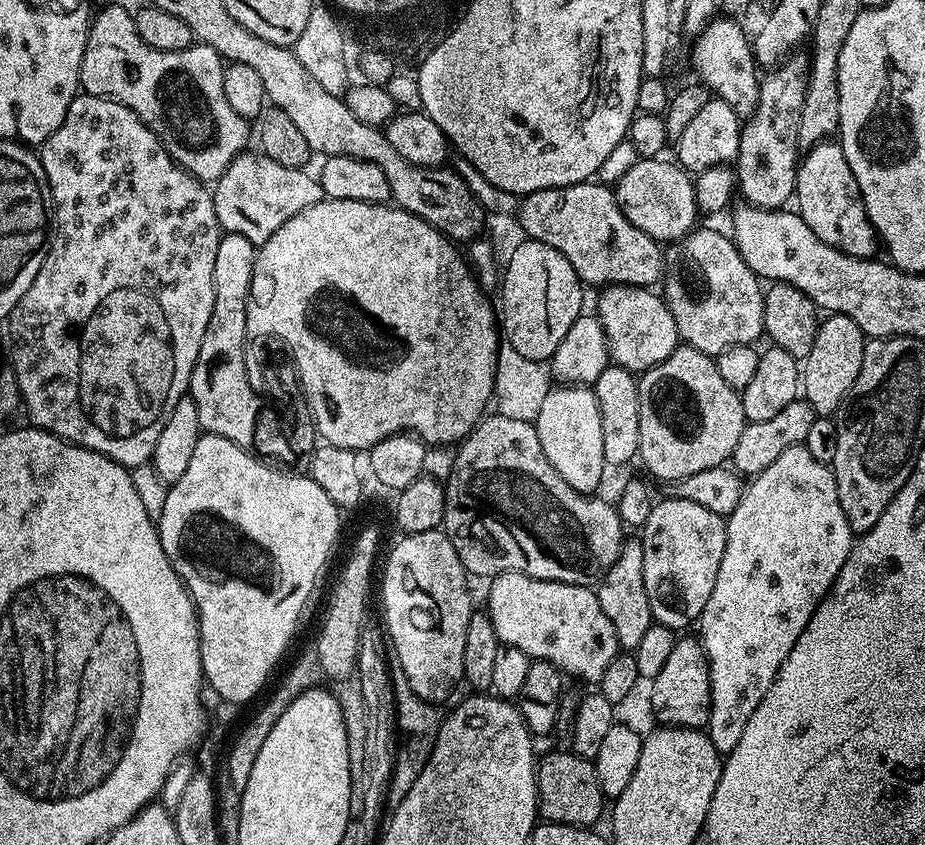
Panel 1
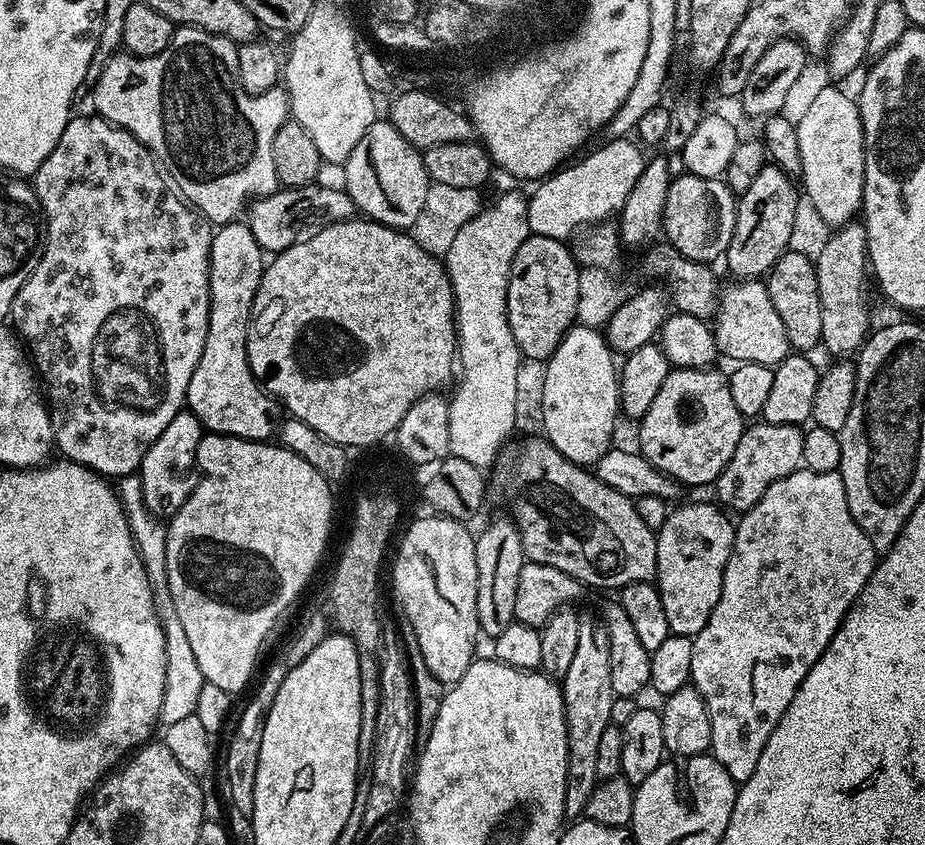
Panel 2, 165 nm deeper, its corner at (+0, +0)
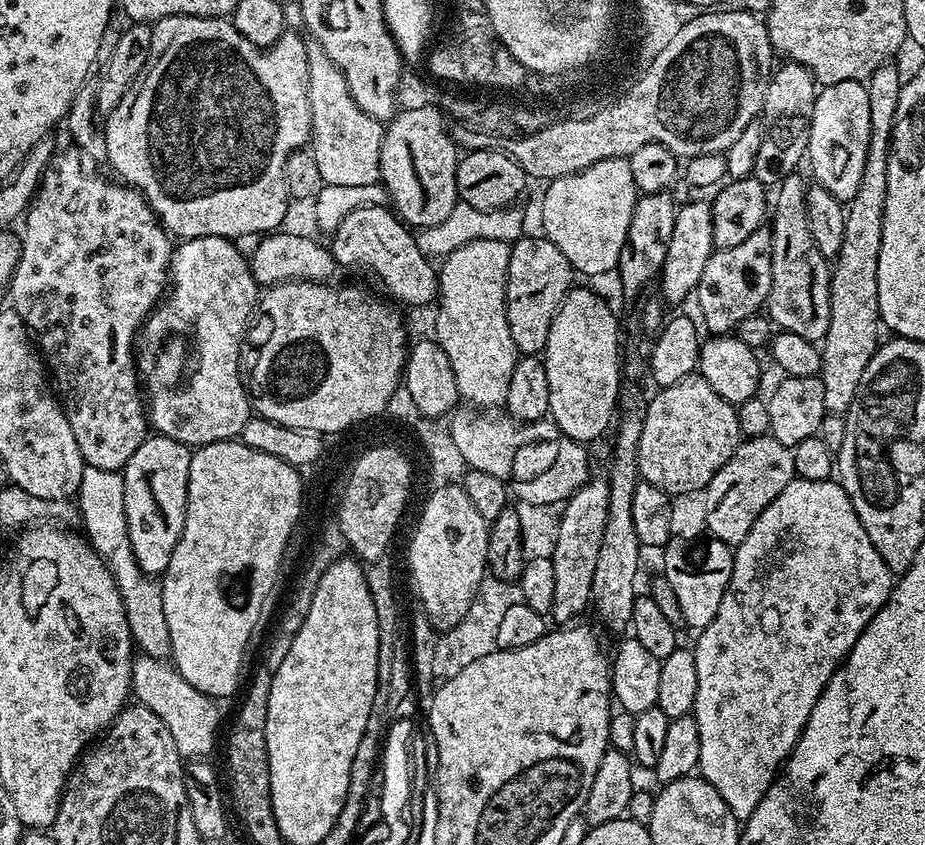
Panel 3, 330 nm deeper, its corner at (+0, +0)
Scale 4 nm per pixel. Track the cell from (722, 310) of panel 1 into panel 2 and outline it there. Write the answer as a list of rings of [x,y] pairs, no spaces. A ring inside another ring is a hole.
[[[737,279],[728,289],[720,292],[720,303],[714,317],[712,334],[716,339],[716,350],[721,357],[729,356],[732,362],[758,362],[777,366],[790,354],[786,338],[786,326],[770,302],[768,285],[763,279]]]

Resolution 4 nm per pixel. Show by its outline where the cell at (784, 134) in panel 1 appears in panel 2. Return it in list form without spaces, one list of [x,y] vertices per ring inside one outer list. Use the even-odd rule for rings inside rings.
[[[772,162],[765,163],[764,169],[750,182],[750,190],[739,193],[736,205],[734,234],[726,253],[728,268],[733,277],[755,280],[771,272],[778,258],[788,250],[791,227],[794,225],[798,188],[793,177],[784,173]]]

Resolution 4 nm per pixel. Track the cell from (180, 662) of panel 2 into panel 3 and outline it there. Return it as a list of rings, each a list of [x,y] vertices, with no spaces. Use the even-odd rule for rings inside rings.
[[[85,465],[76,495],[76,505],[80,520],[84,522],[85,537],[114,574],[135,645],[145,656],[167,659],[171,655],[172,646],[162,603],[164,591],[157,579],[145,575],[134,558],[126,526],[123,475],[120,472],[99,470],[97,467]]]

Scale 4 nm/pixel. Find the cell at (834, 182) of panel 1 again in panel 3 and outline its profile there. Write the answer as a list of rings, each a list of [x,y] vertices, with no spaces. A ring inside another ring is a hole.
[[[842,81],[825,84],[816,93],[810,134],[808,135],[807,163],[812,163],[815,183],[824,187],[841,202],[853,200],[858,194],[858,182],[862,182],[862,166],[866,166],[866,150],[870,142],[870,94],[861,81]]]

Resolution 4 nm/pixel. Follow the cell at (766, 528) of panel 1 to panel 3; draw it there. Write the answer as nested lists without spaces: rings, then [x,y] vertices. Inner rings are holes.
[[[797,478],[790,481],[786,486],[786,490],[782,490],[782,494],[778,494],[778,498],[774,498],[774,502],[770,502],[770,506],[766,506],[766,510],[762,510],[762,514],[758,514],[758,522],[754,522],[754,526],[750,526],[750,534],[746,534],[746,538],[740,544],[735,545],[732,558],[732,577],[726,586],[726,594],[722,598],[722,606],[718,606],[718,614],[714,618],[714,622],[710,622],[710,626],[703,628],[697,635],[700,637],[697,638],[696,644],[694,643],[696,665],[698,666],[698,694],[694,698],[692,712],[698,722],[698,738],[700,739],[699,775],[703,776],[706,782],[710,782],[710,786],[714,786],[714,790],[718,790],[718,794],[722,794],[722,802],[726,802],[726,806],[730,806],[730,810],[735,814],[737,820],[741,822],[751,820],[752,815],[757,812],[762,798],[768,795],[769,788],[775,785],[776,777],[781,771],[784,761],[792,755],[794,746],[800,740],[800,735],[804,733],[804,727],[808,725],[808,719],[810,718],[810,710],[816,708],[818,698],[824,693],[825,686],[832,683],[832,676],[836,673],[836,669],[847,660],[850,650],[856,645],[858,638],[870,627],[874,614],[878,614],[882,610],[882,606],[888,602],[888,598],[893,595],[893,592],[894,573],[886,566],[886,562],[882,562],[882,554],[878,554],[878,550],[874,550],[874,542],[870,542],[870,534],[866,534],[866,530],[862,526],[862,522],[850,502],[850,498],[846,494],[846,490],[835,479],[810,482],[809,480]]]

